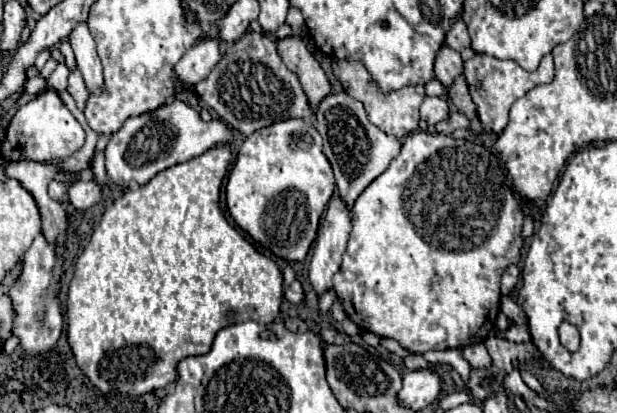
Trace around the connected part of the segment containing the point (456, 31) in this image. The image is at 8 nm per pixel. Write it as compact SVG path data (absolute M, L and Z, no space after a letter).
M462 18L446 34L446 44L456 52L462 52L464 48L470 46L470 36L468 36L468 30L466 30L466 24Z

